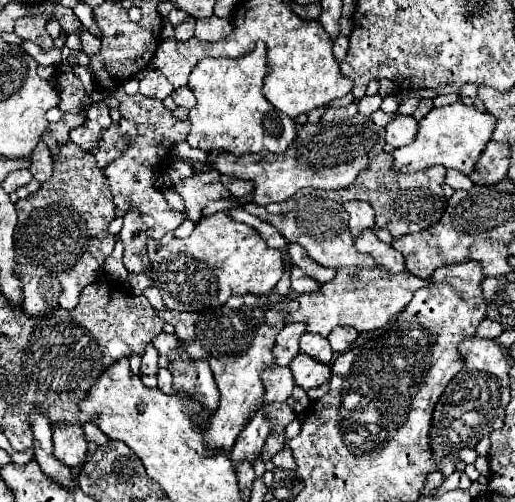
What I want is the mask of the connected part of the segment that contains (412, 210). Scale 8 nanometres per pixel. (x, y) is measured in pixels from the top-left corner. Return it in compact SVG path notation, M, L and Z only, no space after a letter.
M378 154L372 164L356 178L354 184L348 188L336 190L338 200L366 200L376 212L376 224L380 228L388 228L388 232L398 238L404 234L412 232L422 232L430 226L434 226L444 210L446 210L446 196L444 196L444 178L446 178L446 168L434 166L424 172L414 172L414 174L404 174L394 170L392 166L392 154Z

